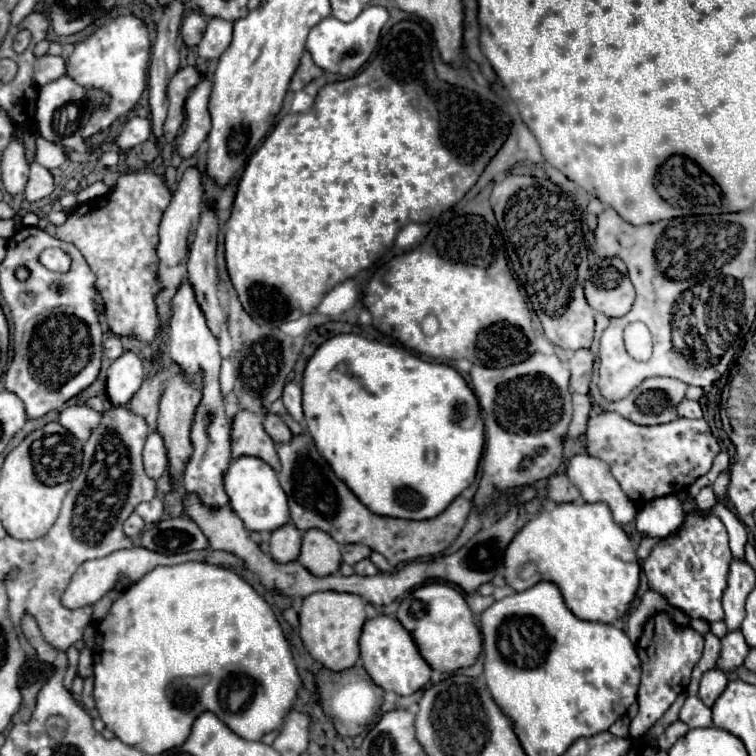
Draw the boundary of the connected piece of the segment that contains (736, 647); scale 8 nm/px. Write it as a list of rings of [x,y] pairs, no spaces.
[[[739,630],[727,632],[721,638],[721,652],[717,658],[717,668],[723,670],[725,674],[729,674],[731,670],[739,668],[747,656],[747,642],[743,638],[743,634]]]

